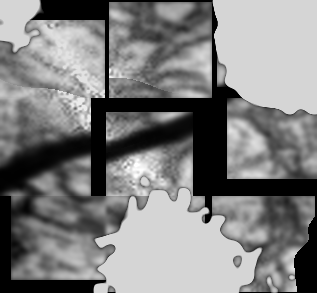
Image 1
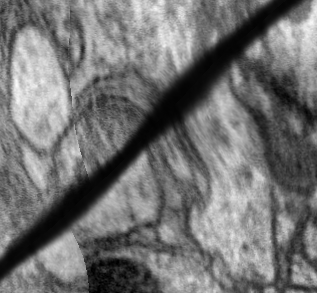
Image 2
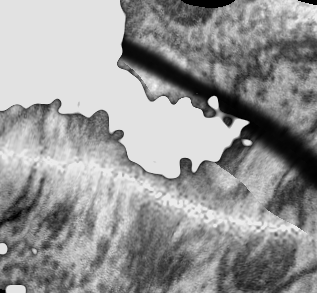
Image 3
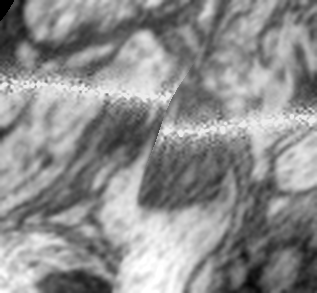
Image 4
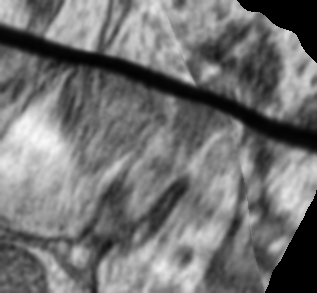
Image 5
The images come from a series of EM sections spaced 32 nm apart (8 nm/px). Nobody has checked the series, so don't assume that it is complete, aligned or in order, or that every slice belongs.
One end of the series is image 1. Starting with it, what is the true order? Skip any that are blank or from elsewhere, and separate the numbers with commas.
1, 5, 2, 3, 4

